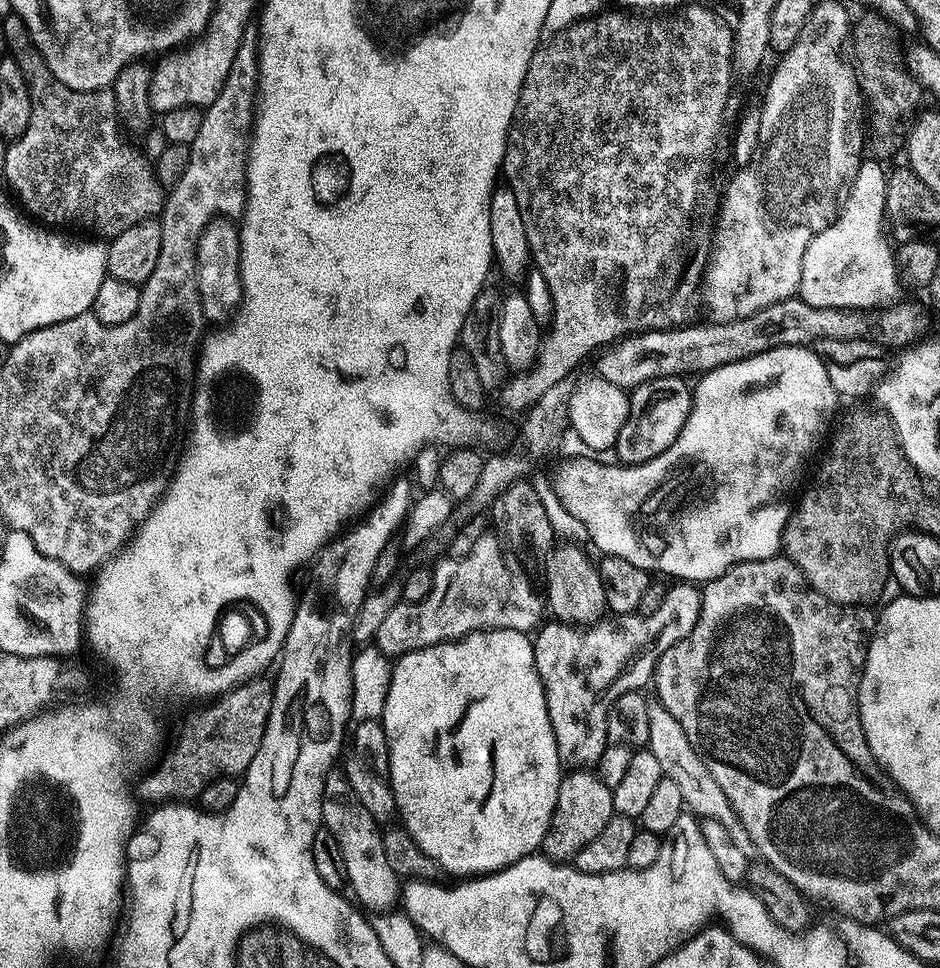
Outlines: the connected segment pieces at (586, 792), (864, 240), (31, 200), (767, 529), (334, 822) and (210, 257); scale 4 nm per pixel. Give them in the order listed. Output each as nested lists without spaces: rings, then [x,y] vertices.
[[[572,770],[569,776],[561,775],[556,786],[556,805],[550,813],[548,829],[542,838],[542,852],[557,862],[575,861],[578,850],[586,846],[610,822],[612,789],[592,770]]]
[[[861,159],[860,169],[857,171],[857,176],[853,178],[852,184],[846,189],[835,222],[813,238],[810,246],[806,246],[806,254],[802,254],[799,299],[805,300],[810,306],[841,310],[861,310],[860,308],[884,310],[897,303],[896,295],[900,292],[901,273],[898,271],[894,248],[888,245],[888,240],[884,237],[887,181],[886,168],[883,168],[878,161]]]
[[[13,14],[2,21],[2,26],[6,30],[8,52],[14,62],[18,62],[22,74],[26,74],[26,86],[32,99],[30,123],[18,139],[7,145],[6,158],[2,162],[4,176],[16,191],[15,199],[22,208],[24,203],[23,211],[45,225],[73,224],[76,228],[85,228],[88,231],[85,233],[100,238],[117,236],[138,222],[153,219],[163,209],[166,192],[157,183],[155,171],[149,165],[147,168],[138,157],[131,156],[120,142],[122,130],[116,123],[116,107],[111,91],[79,92],[58,82],[34,46],[30,30],[26,30],[26,22]]]
[[[782,346],[774,350],[766,350],[754,358],[746,358],[742,362],[734,362],[730,366],[705,372],[695,381],[692,413],[686,418],[686,426],[664,453],[650,458],[644,464],[627,466],[619,462],[603,464],[600,461],[603,459],[600,458],[572,458],[566,462],[569,464],[564,464],[560,468],[561,486],[559,487],[566,497],[570,514],[574,514],[574,518],[584,523],[588,531],[587,539],[592,540],[593,546],[598,550],[597,553],[626,558],[626,562],[634,562],[634,566],[646,570],[649,574],[676,576],[672,578],[680,582],[707,582],[718,579],[723,572],[729,572],[735,564],[745,564],[748,560],[765,560],[781,551],[784,528],[787,527],[794,513],[794,504],[793,501],[792,503],[788,501],[788,495],[795,490],[804,463],[815,454],[816,447],[824,440],[824,435],[826,435],[825,440],[829,435],[828,427],[836,416],[836,403],[838,403],[838,397],[834,386],[830,386],[830,374],[826,374],[826,366],[822,366],[822,358],[818,358],[818,354],[811,347]]]
[[[329,770],[325,773],[321,794],[323,799],[320,802],[320,819],[323,827],[328,828],[330,834],[334,834],[334,838],[338,838],[338,847],[342,849],[342,862],[346,862],[346,884],[349,889],[352,887],[351,895],[365,909],[372,908],[373,913],[391,909],[395,905],[392,903],[395,900],[397,903],[401,899],[402,880],[394,874],[394,870],[390,870],[390,866],[386,866],[386,850],[382,850],[381,825],[363,808],[362,802],[354,798],[354,790],[350,790],[350,782],[346,782],[343,771]]]
[[[218,218],[204,229],[196,248],[196,277],[205,321],[209,325],[227,325],[244,299],[244,283],[240,277],[240,233],[235,223]]]

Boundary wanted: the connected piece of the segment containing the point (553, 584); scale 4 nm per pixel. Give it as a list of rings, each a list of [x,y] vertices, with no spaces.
[[[556,542],[549,552],[543,557],[544,560],[544,588],[542,584],[542,592],[546,597],[546,608],[549,613],[552,612],[557,621],[575,624],[587,625],[595,623],[601,619],[606,612],[606,594],[602,586],[602,578],[600,577],[600,569],[595,559],[591,560],[576,542]]]

